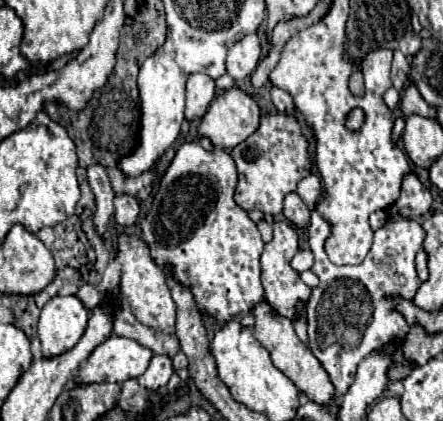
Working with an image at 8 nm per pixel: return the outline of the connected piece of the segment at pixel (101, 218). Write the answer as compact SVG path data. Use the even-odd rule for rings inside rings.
M89 166L87 168L87 180L89 180L89 186L91 186L95 200L97 200L97 210L93 216L93 224L95 224L93 228L99 236L103 236L107 230L107 222L113 216L115 192L109 184L109 176L105 174L103 166Z

